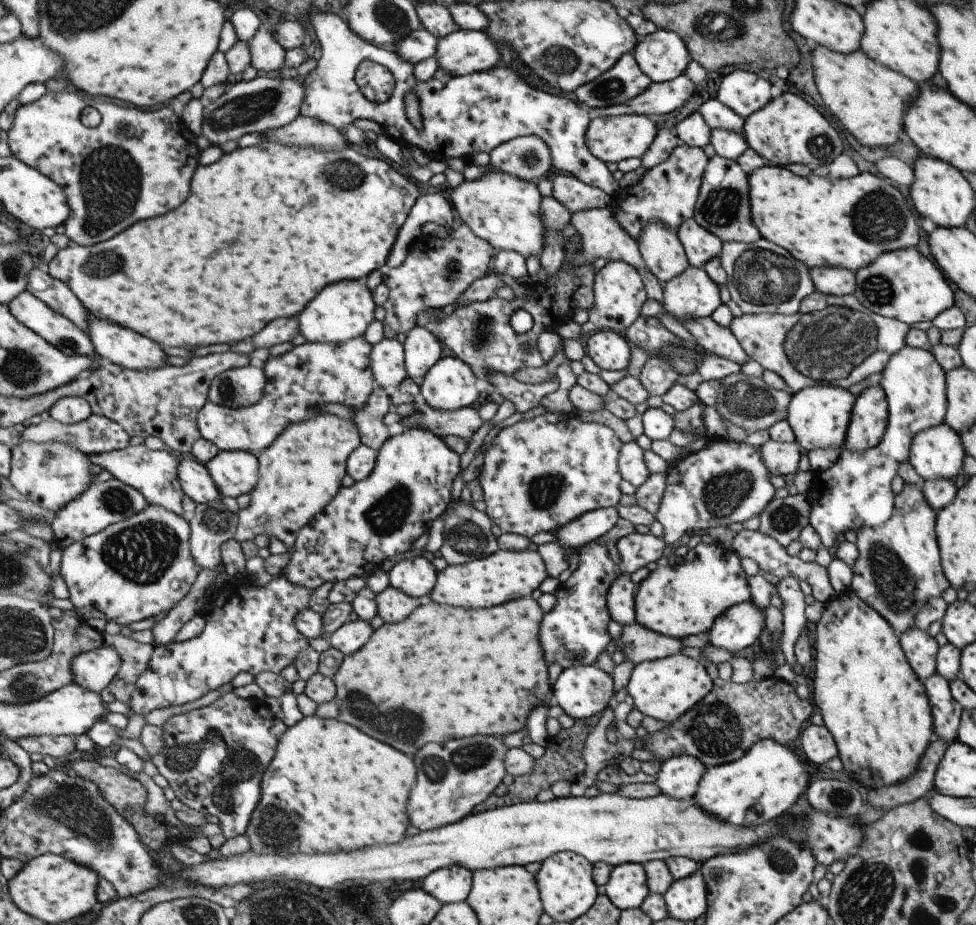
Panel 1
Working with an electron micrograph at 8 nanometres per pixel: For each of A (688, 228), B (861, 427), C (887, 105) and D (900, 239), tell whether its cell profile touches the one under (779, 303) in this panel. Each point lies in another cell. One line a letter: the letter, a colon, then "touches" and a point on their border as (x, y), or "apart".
A: touches (719, 249)
B: apart
C: apart
D: touches (786, 251)

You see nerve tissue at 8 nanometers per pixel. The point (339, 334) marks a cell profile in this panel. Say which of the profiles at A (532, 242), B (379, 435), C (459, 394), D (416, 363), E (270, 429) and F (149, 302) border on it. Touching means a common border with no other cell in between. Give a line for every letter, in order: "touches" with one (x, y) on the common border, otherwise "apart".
A: apart
B: apart
C: apart
D: apart
E: touches (334, 343)
F: touches (325, 288)

